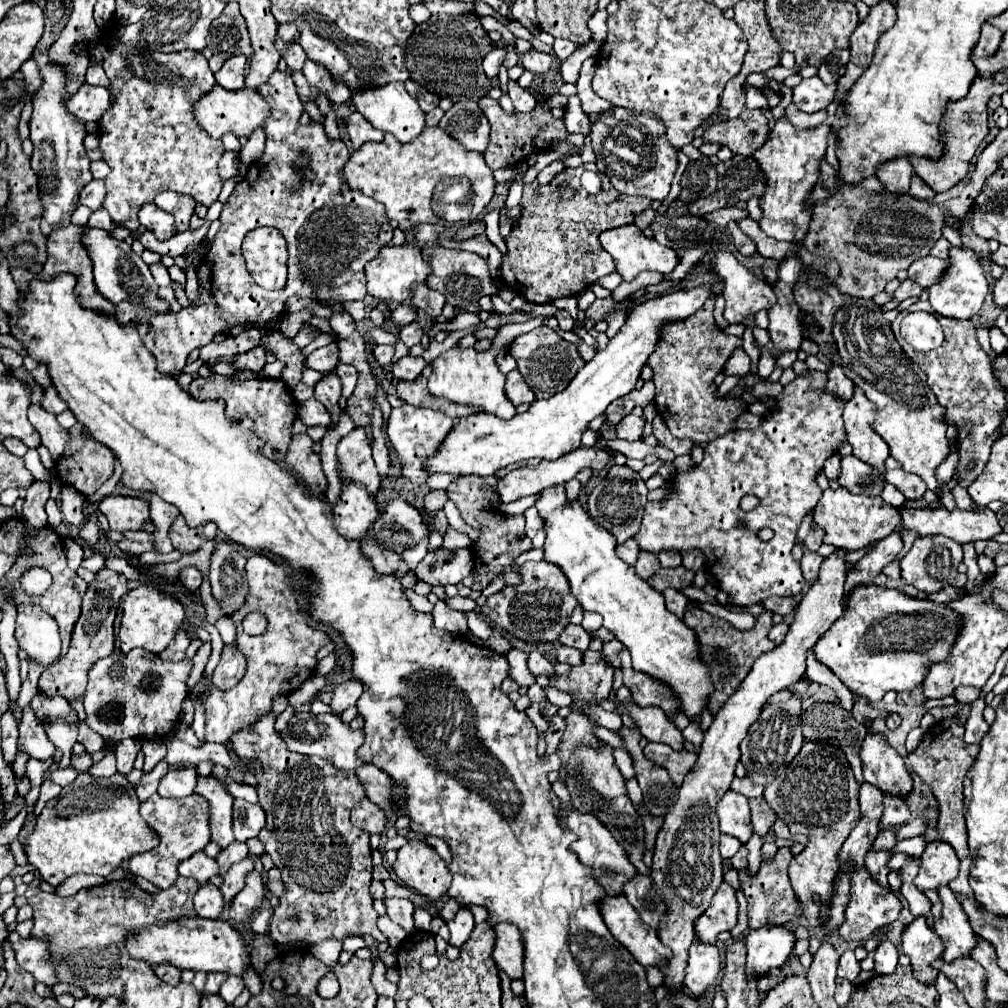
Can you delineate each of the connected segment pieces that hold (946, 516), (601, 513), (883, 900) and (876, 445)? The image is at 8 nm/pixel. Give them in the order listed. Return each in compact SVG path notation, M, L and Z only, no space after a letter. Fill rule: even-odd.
M906 508L906 510L900 510L900 516L902 516L902 524L906 528L912 528L912 530L918 530L920 536L932 536L932 534L944 534L944 536L958 536L958 538L952 538L956 540L958 544L966 544L966 542L976 542L976 540L990 540L994 538L996 534L1002 532L998 520L996 520L996 514L990 510L990 508L976 508L976 510L946 510L946 508L938 508L938 510L930 510L930 508Z
M612 466L608 476L592 490L588 500L588 514L610 534L616 536L618 544L626 542L628 538L634 538L640 530L642 512L646 506L646 484L640 478L638 472L626 468L626 466Z
M853 861L846 862L846 870L850 872L850 902L844 910L844 924L840 928L836 928L838 936L844 940L844 942L864 942L868 940L868 936L880 928L880 926L886 926L894 920L898 920L900 916L900 910L902 910L902 904L898 900L898 896L890 890L890 888L884 888L880 886L865 867L854 868Z
M856 388L852 400L844 406L844 428L848 444L852 446L852 454L862 462L886 472L884 464L890 456L888 444L872 430L872 422L876 418L876 408L866 398L866 394Z

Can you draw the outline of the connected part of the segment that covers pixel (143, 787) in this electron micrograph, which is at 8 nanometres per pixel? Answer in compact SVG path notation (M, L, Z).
M164 758L164 760L160 760L160 762L156 764L156 768L154 768L152 772L148 772L148 774L142 776L142 780L136 784L136 796L138 796L140 802L146 800L148 796L152 796L152 794L156 792L158 782L160 782L160 776L164 776L168 768L170 768L170 766L168 766L168 762L166 762L166 758Z

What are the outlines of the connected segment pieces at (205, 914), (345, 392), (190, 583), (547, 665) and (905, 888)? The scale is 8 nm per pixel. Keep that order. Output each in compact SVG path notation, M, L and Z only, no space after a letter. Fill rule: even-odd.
M212 884L200 886L200 890L194 896L196 914L202 916L202 918L218 918L222 908L224 908L222 892L216 886L212 886Z
M338 364L336 376L338 376L340 382L342 382L342 396L344 396L344 398L350 398L352 392L354 392L354 388L356 388L358 372L356 372L352 366L348 366L348 364Z
M182 568L178 576L180 576L180 582L184 588L188 588L190 592L198 592L198 588L202 584L202 574L198 568Z
M536 650L528 654L528 668L530 668L530 672L532 672L534 676L544 674L544 676L552 678L552 674L556 674L554 664L552 664L546 656L542 656L540 652L536 652Z
M908 862L904 868L902 868L902 896L908 900L908 908L910 908L910 914L914 918L922 916L926 918L928 926L934 926L934 920L932 920L932 914L930 914L930 902L928 898L924 896L924 892L920 892L916 886L914 886L914 878L916 878L916 870L918 870L920 862Z

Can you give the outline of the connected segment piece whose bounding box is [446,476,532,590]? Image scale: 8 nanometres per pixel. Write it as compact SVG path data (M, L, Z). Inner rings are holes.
M462 476L458 480L454 480L446 492L448 498L456 504L456 508L460 510L462 520L472 526L474 530L480 532L478 540L472 542L472 554L474 554L474 570L472 570L472 590L484 590L496 576L504 576L506 586L518 586L520 584L520 568L514 568L514 560L532 550L532 542L524 532L524 516L520 516L520 522L502 522L502 518L506 514L502 514L498 510L500 498L498 498L498 476L488 476L488 478L480 478L480 476Z

